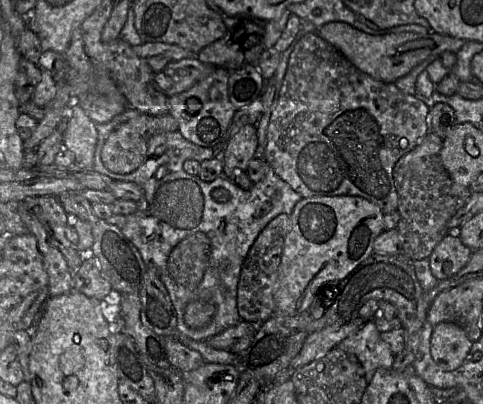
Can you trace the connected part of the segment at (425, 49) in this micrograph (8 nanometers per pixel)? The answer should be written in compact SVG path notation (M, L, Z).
M328 22L318 28L316 32L322 39L337 48L359 70L386 83L394 83L430 56L439 57L445 51L457 53L467 42L439 33L422 35L413 32L400 32L370 35L345 22Z

